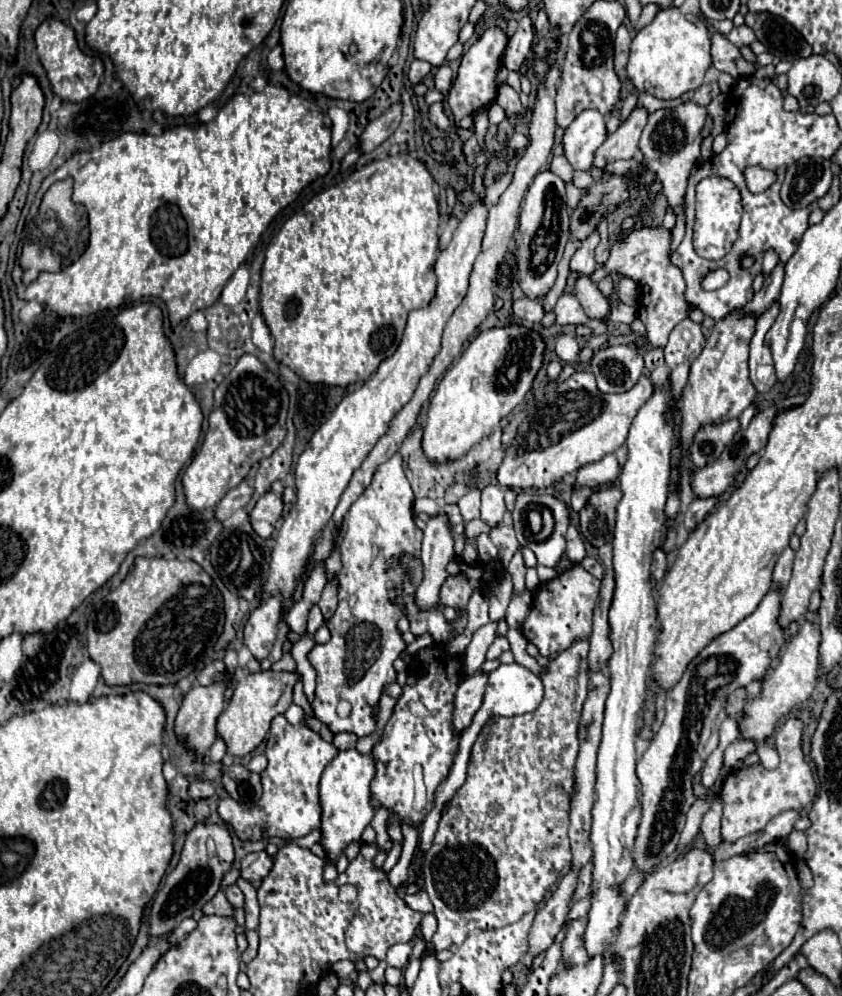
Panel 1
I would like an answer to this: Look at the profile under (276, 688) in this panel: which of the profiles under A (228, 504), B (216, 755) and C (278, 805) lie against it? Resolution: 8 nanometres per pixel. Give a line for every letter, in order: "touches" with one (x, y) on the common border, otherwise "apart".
A: apart
B: touches (224, 742)
C: touches (270, 724)

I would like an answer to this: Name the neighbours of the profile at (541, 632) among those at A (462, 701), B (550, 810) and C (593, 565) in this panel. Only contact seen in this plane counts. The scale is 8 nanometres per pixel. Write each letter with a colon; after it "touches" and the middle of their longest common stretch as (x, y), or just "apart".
A: apart
B: touches (572, 643)
C: touches (589, 572)

